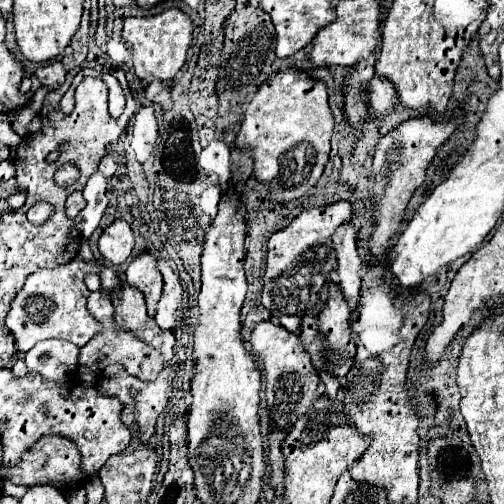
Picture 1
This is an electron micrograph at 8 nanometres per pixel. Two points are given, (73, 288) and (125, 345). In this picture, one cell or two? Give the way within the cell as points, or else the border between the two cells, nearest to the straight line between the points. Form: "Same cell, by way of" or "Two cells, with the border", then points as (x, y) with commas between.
Two cells, with the border (81, 349), (101, 330), (101, 324), (97, 323), (97, 320), (86, 306), (91, 291)

